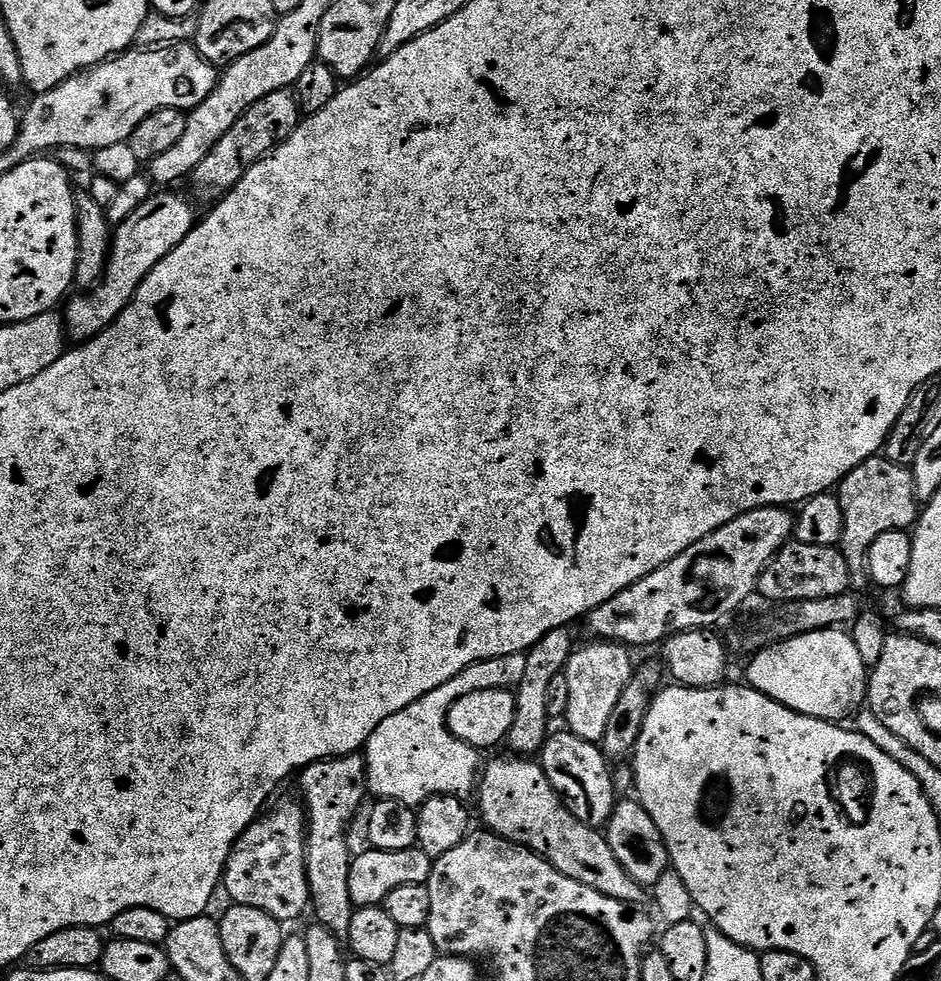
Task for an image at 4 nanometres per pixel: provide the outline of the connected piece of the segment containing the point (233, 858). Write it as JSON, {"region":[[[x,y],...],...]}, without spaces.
{"region":[[[288,800],[273,812],[265,811],[237,838],[224,867],[223,891],[228,891],[232,904],[254,906],[254,910],[262,910],[281,922],[296,920],[309,911],[312,898],[306,870],[307,849],[308,817],[303,803]]]}

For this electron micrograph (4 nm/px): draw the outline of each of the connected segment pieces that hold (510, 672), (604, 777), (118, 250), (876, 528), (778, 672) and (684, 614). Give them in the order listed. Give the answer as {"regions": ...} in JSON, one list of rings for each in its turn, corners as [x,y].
{"regions":[[[[499,656],[489,660],[480,660],[477,664],[471,664],[462,674],[450,678],[438,690],[430,690],[422,698],[418,698],[410,706],[398,710],[398,714],[390,714],[386,722],[370,734],[367,744],[362,749],[364,765],[368,767],[368,790],[376,800],[393,800],[402,802],[406,806],[419,809],[431,796],[458,796],[468,798],[468,795],[475,793],[478,788],[478,777],[482,772],[481,753],[472,748],[466,742],[454,738],[448,729],[448,715],[450,706],[458,702],[458,698],[466,698],[466,694],[474,694],[482,690],[494,690],[495,688],[511,689],[514,684],[514,677],[518,668],[511,656]]],[[[553,731],[538,753],[538,763],[566,810],[570,810],[578,822],[597,830],[607,827],[618,803],[618,793],[612,781],[613,769],[603,748],[586,742],[586,738],[578,738],[570,731]]],[[[175,191],[161,192],[164,192],[161,196],[160,193],[153,194],[145,204],[138,206],[138,210],[134,210],[126,222],[115,225],[103,276],[87,294],[73,295],[67,301],[68,309],[63,309],[62,321],[67,335],[71,339],[73,336],[73,341],[92,340],[98,333],[106,331],[119,318],[124,307],[131,304],[138,286],[142,286],[150,270],[154,270],[162,258],[169,256],[196,227],[198,215],[192,209],[191,202],[184,196],[175,196],[172,193]]],[[[883,455],[871,456],[862,462],[838,485],[842,506],[842,538],[838,545],[846,558],[848,578],[853,589],[869,587],[868,554],[870,546],[881,534],[911,529],[918,520],[918,501],[914,494],[914,482],[909,469],[894,466]]],[[[827,628],[826,630],[818,630],[817,632],[807,632],[801,636],[792,636],[789,640],[782,640],[774,644],[768,645],[767,648],[760,649],[751,657],[752,660],[748,664],[748,680],[747,683],[754,690],[758,690],[762,694],[769,696],[774,702],[778,702],[782,706],[786,706],[790,710],[800,712],[804,716],[813,716],[819,720],[827,720],[829,722],[844,722],[853,714],[861,711],[865,707],[866,697],[868,694],[868,678],[870,669],[862,662],[861,656],[858,654],[858,646],[854,646],[851,635],[844,628]]],[[[773,506],[750,510],[734,522],[726,522],[714,534],[694,542],[690,550],[678,554],[668,564],[654,570],[646,578],[634,582],[626,590],[622,590],[610,602],[598,606],[588,613],[586,623],[583,625],[587,639],[592,642],[607,642],[610,644],[623,644],[629,649],[648,648],[651,644],[659,645],[678,632],[698,632],[712,630],[723,622],[727,616],[732,616],[748,599],[752,592],[757,591],[762,570],[771,562],[784,545],[794,536],[794,516],[787,507]]]]}

